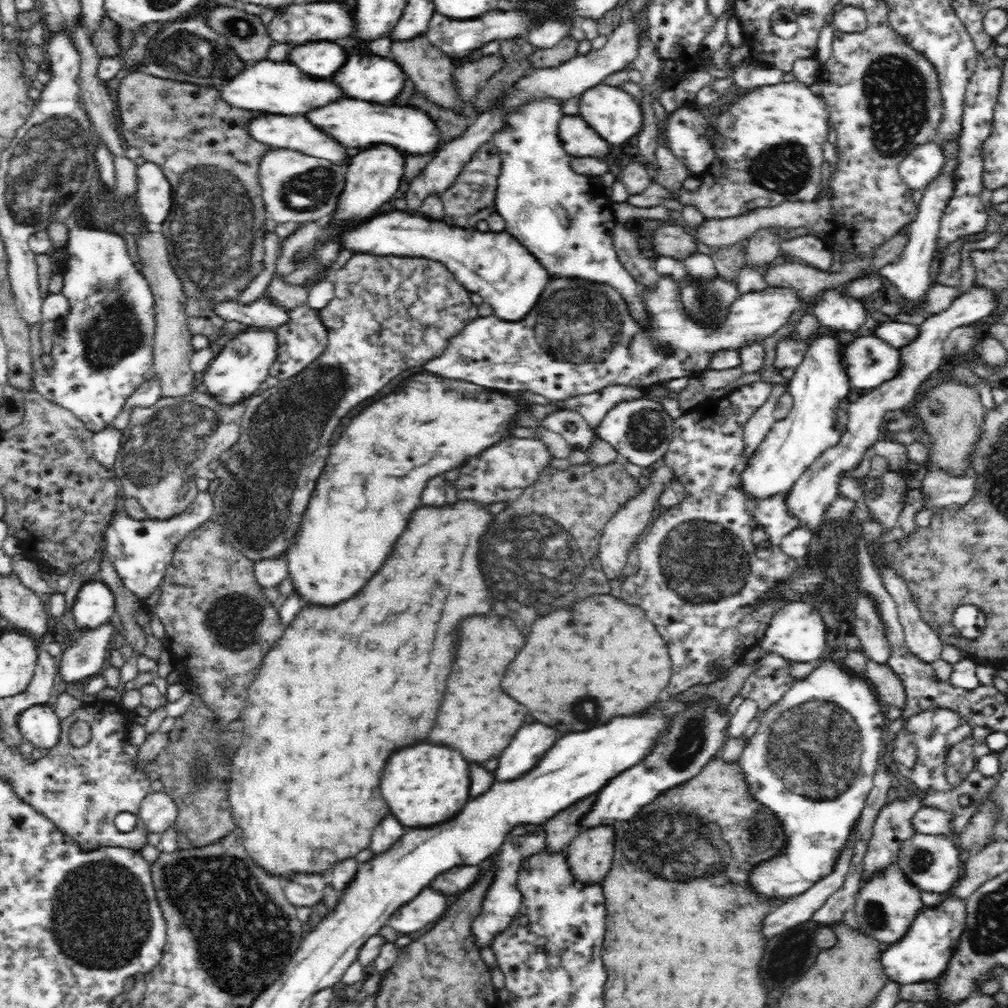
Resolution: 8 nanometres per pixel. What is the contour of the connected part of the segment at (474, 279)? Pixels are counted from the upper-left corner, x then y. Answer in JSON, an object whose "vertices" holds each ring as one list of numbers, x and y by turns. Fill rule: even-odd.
{"vertices":[[408,211,374,216,343,234,343,250,374,256,409,256,435,259,470,293,476,292,502,321,522,321,542,296,551,277,540,261,508,231,479,231,448,226]]}

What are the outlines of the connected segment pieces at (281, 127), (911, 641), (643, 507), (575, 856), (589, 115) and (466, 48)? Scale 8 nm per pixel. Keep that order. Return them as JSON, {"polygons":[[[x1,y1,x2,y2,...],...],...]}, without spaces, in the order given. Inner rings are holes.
{"polygons":[[[258,114,256,118,246,123,245,129,257,142,266,148,298,150,302,154,315,156,316,158,326,158,330,162,336,162,338,166,344,164,346,156,352,154,344,150,344,146,336,146,332,138,324,138,320,130,316,130,304,116,286,116,282,114]],[[886,563,878,565,877,572,882,577,886,593,892,597,892,601,896,602,898,621,903,626,905,634,905,647,925,663,940,660,945,644,938,633,922,621,905,580,897,577,896,569,892,569,892,565]],[[671,466,658,468,650,478,650,486,642,494,638,493,636,498,632,498,632,500,628,500,626,504,623,504,622,508,619,508,605,525,597,546,597,556,609,581,618,579,622,575,622,569,626,566,626,560,628,560,628,550,637,544,644,528,653,521,652,512,654,512,654,506,658,504,656,496,660,496,663,493,663,488,670,485,674,480,676,480,675,471,671,469]],[[615,826,583,830,566,847,565,855,572,876,580,884,596,884,608,874,614,854]],[[600,83,598,86,585,90,579,98,579,116,605,142,614,145,630,144,630,139,642,131,643,111,641,104,620,86,612,87]],[[486,12,484,16,476,20,452,20,443,14,433,14,431,16,427,32,428,40,449,57,468,56,472,50,481,48,484,44,492,40,508,40,508,38,518,38,526,36,526,24,528,16,524,12]]]}

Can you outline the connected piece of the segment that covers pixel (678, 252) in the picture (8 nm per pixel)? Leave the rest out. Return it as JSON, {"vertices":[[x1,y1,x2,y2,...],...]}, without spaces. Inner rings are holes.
{"vertices":[[663,225,650,232,652,248,659,256,670,256,682,260,685,256,696,254,696,240,680,225]]}

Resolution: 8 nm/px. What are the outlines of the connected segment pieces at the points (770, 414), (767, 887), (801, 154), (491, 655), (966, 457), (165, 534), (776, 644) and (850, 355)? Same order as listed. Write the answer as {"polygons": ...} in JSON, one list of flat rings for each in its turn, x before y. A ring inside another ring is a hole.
{"polygons":[[[774,384,774,389,771,392,771,396,768,397,764,406,756,409,756,412,750,416,743,430,744,450,742,453,746,457,750,458,753,452,760,446,760,443,777,420,774,418,774,408,776,408,776,402,778,398,787,391,788,386,782,386,782,384]],[[822,660,818,668,806,678,795,680,776,704,766,708,756,732,748,739,737,760,754,801,764,804,776,815,788,836,782,852,754,866,748,876,754,891,768,899,782,900,804,894,834,870,842,848,864,810,880,757,880,732,884,728,885,716,873,687,863,675,849,672,834,660]],[[800,81,779,82,772,86,760,86,742,94,736,102,724,112,707,111,705,113,710,126,709,142,714,148,715,162,701,177,702,185,691,193,683,187,677,192,669,192,667,188,654,181,640,194,630,195,628,204,638,208,648,208,662,204,666,198,679,200,682,205,696,206,702,213,703,220,738,218,742,214,750,214,758,208,772,208,780,202,808,201,816,198,818,190,822,192,821,182,818,182,818,172,822,162,822,144,828,138,828,118,830,111,826,110,822,96,814,96,807,84]],[[474,616,462,620,458,658,452,664,448,694,440,706,436,726,432,728,432,734,428,734,430,742,458,748,468,762,486,762,501,755,526,718,524,706,506,696,500,686,506,666,516,658,524,640,526,638,508,618]],[[946,381,922,396,917,405,899,409,898,414,909,411,918,414,927,434,934,440,929,450,929,460,952,476,962,476,971,467,971,454,979,441,987,413,980,401,978,390,972,386,961,385,961,382]],[[213,485,211,489,197,492,196,498,182,514,169,518,167,521,158,521,150,517,134,520,124,512,118,512,114,520,110,520,110,526,106,528,105,552,107,556,110,556,124,587,138,599,149,598,156,588,161,587,166,570,175,554,175,548,191,531,199,529,210,516,215,514,214,488]],[[790,602,776,612,758,646,764,654,774,653,790,662,812,662,820,660,826,650,826,633,827,628,822,616,814,606,810,606,810,602]],[[876,335,855,338,846,346,842,346,842,365,848,375,849,384,856,391,878,389,884,382,893,380,900,372,900,349,890,346]]]}

